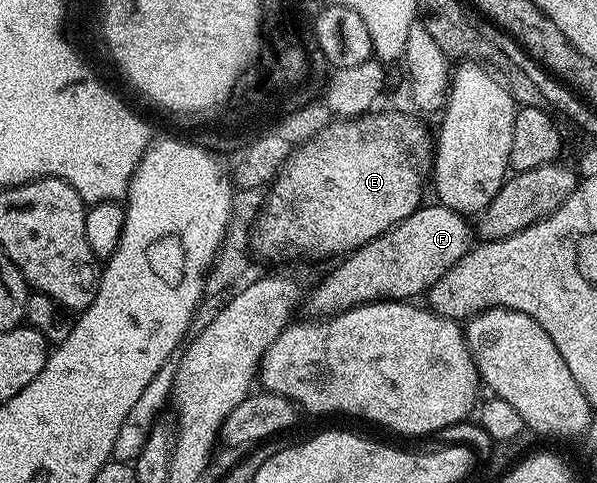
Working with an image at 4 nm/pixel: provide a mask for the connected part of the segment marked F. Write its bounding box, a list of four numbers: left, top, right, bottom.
[307,202,475,318]

